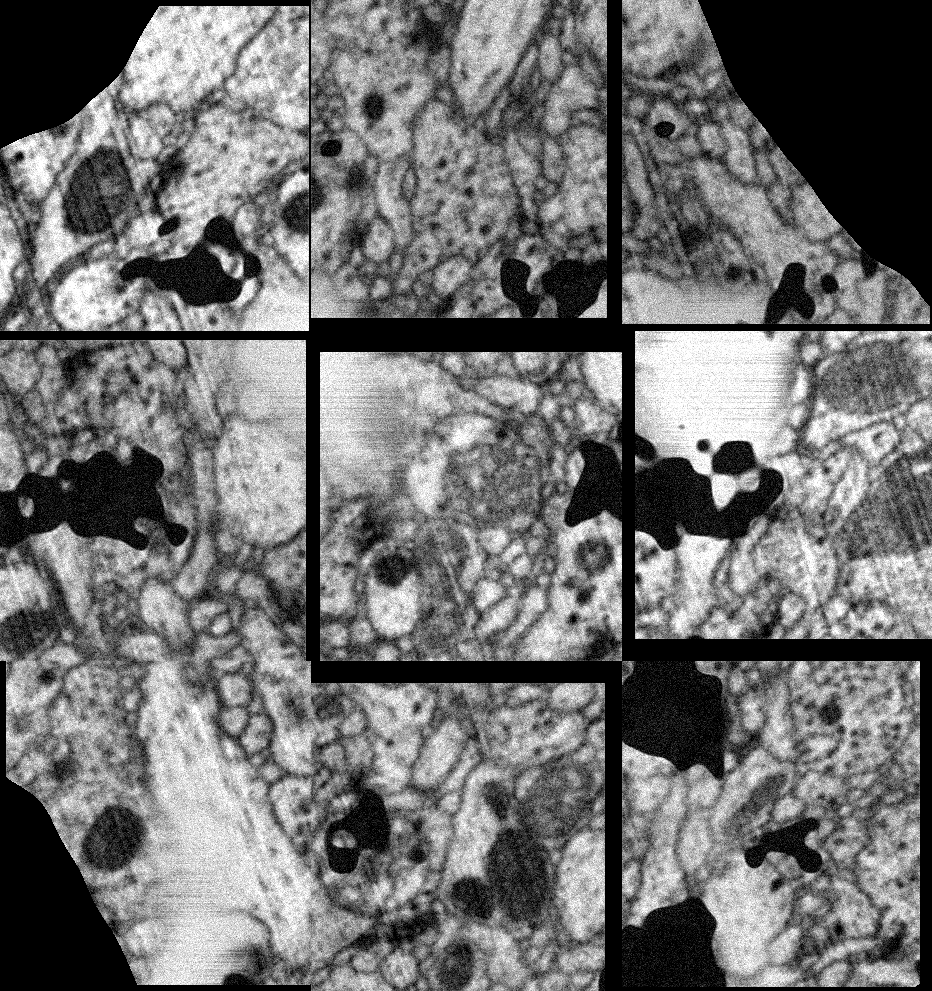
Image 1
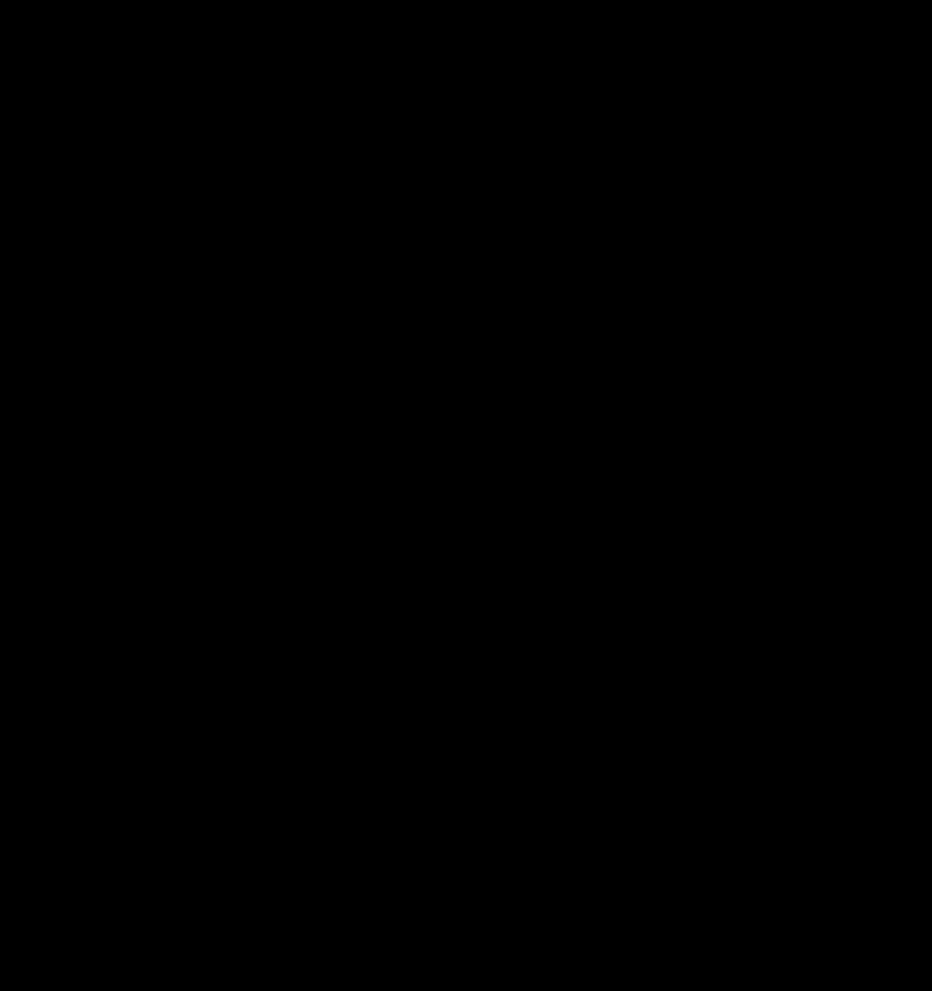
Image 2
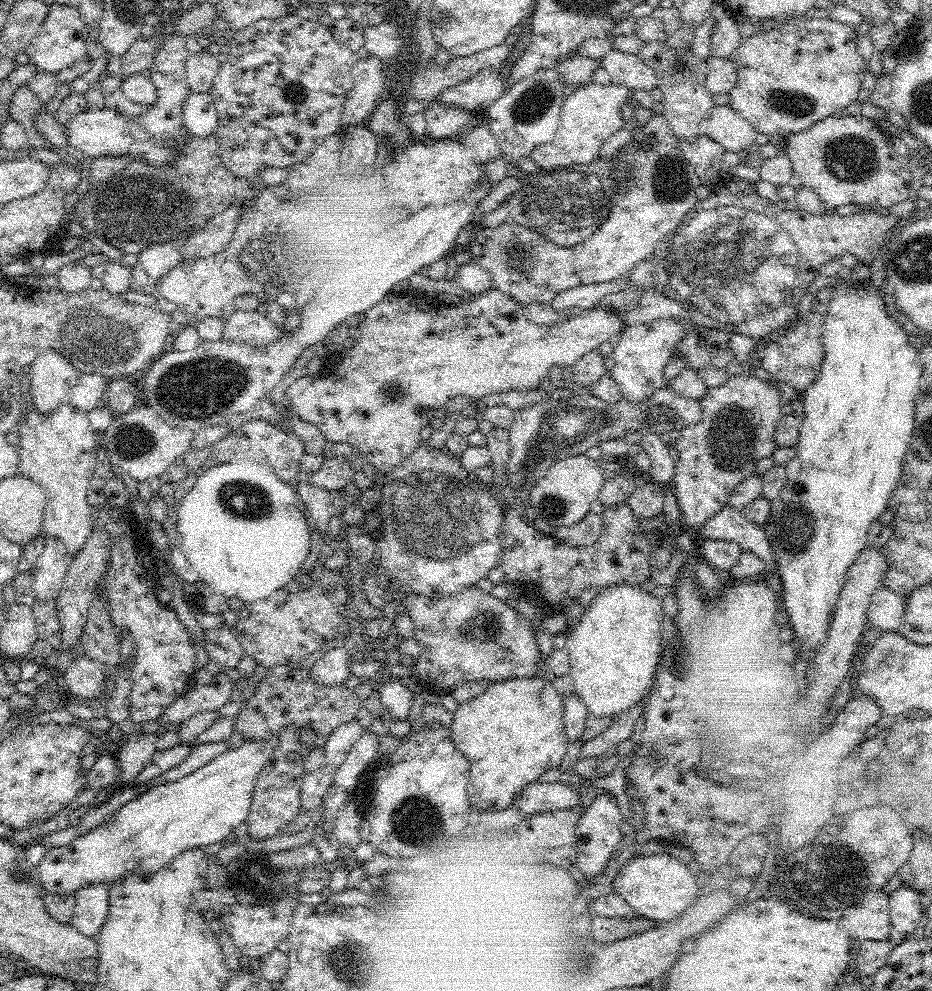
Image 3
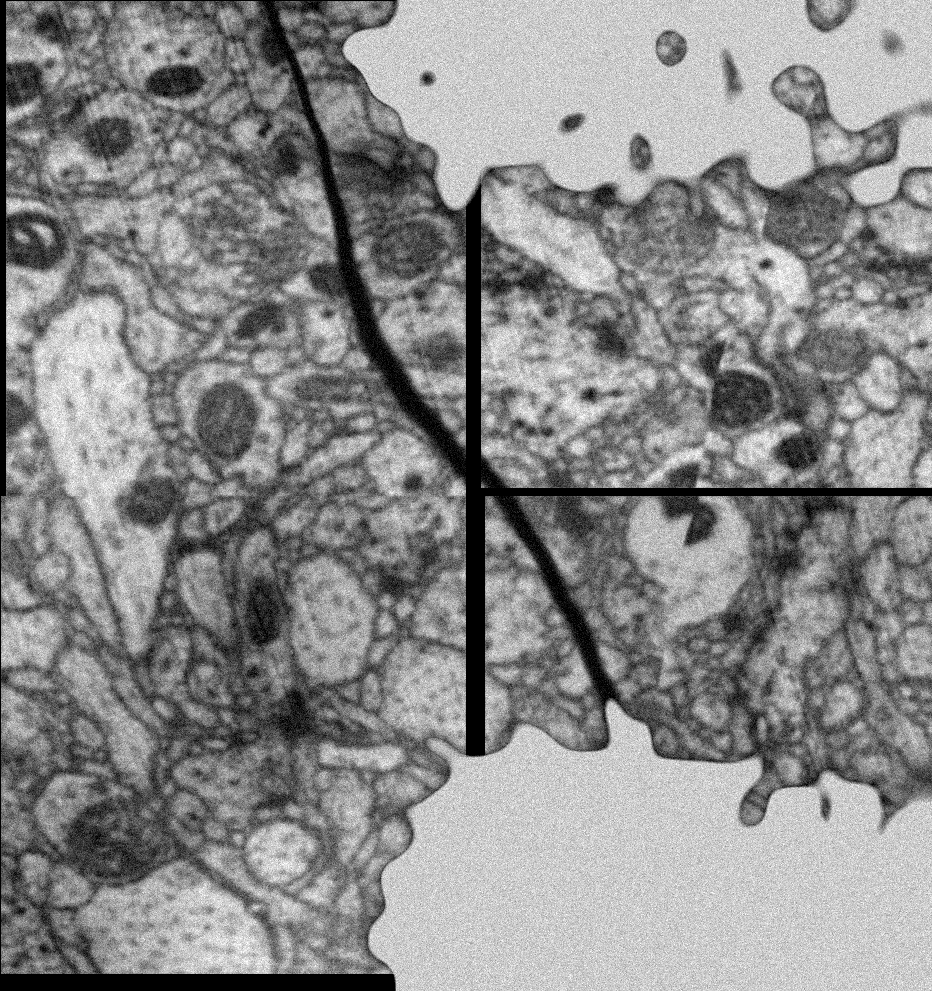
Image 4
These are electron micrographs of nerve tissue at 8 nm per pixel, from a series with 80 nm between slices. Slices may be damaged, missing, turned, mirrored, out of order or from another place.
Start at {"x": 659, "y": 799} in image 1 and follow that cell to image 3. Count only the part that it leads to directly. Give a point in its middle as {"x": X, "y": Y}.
{"x": 481, "y": 145}

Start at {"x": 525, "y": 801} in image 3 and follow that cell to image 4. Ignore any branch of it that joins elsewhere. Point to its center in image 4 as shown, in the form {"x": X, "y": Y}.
{"x": 380, "y": 757}

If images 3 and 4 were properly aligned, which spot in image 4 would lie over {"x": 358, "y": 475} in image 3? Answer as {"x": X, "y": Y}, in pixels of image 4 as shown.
{"x": 575, "y": 459}

